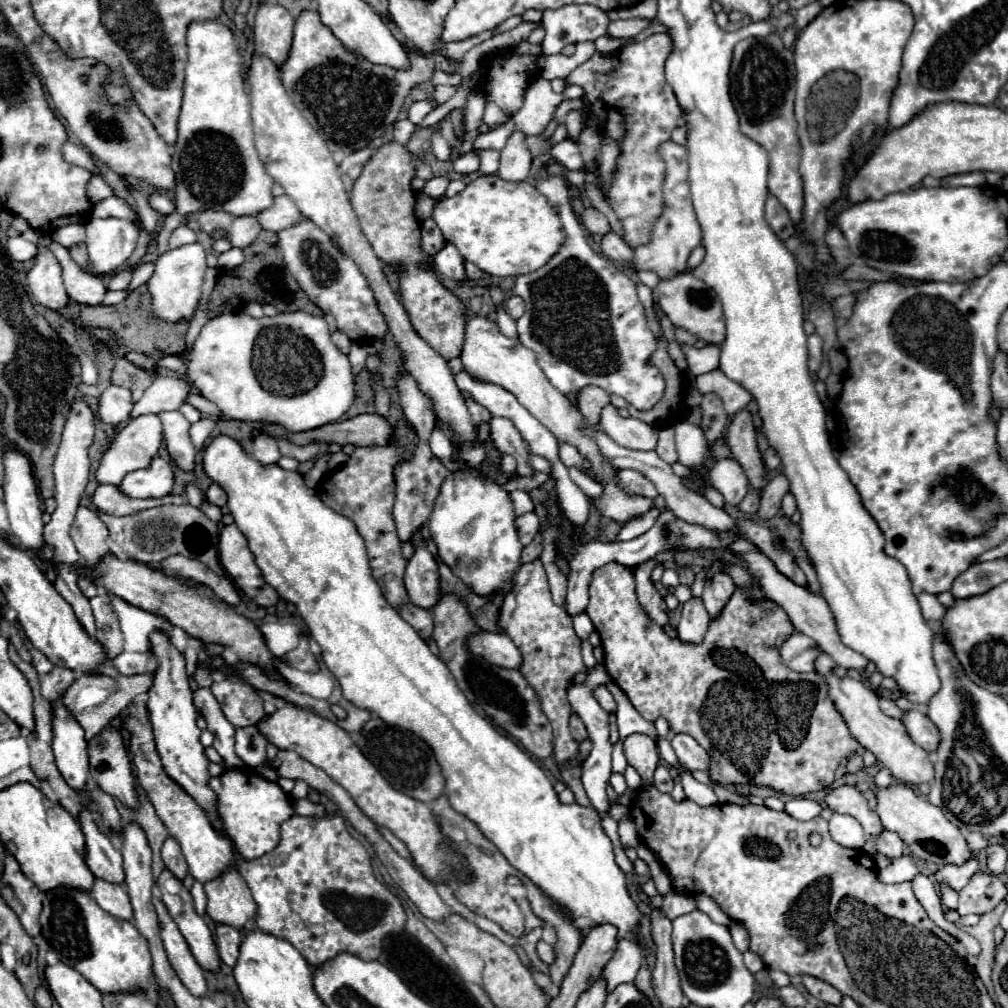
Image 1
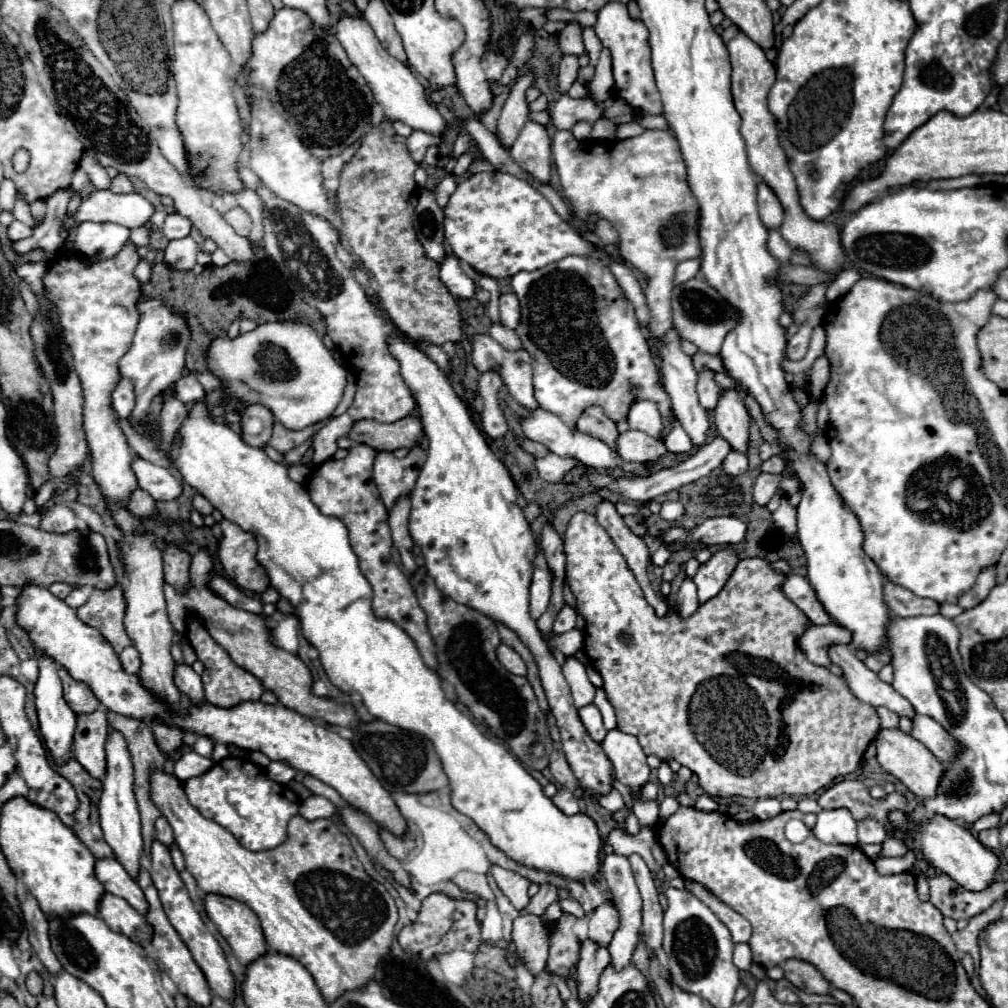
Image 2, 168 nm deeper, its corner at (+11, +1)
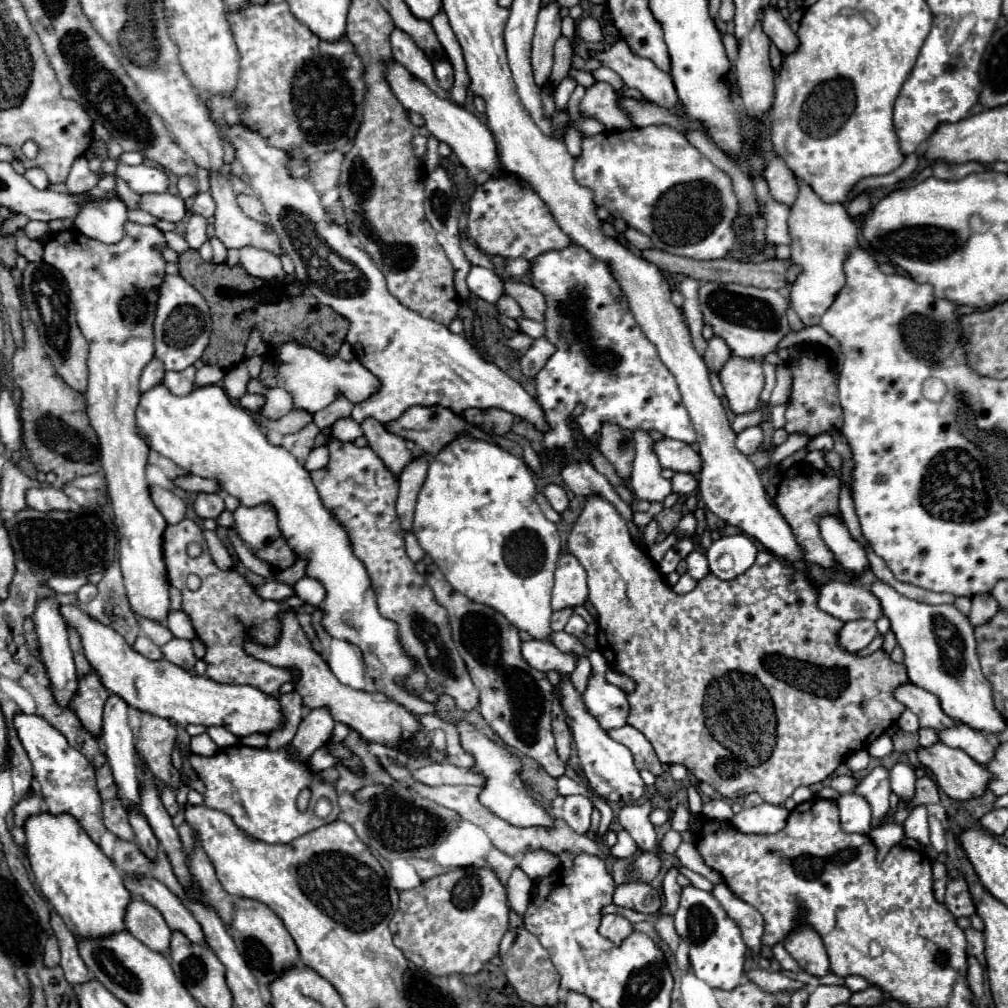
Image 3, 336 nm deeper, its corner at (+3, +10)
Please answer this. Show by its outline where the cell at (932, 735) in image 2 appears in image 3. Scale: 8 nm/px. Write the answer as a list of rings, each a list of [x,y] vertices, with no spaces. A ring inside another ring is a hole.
[[[959,723],[955,727],[949,727],[949,729],[941,729],[939,737],[945,745],[963,749],[969,757],[973,757],[981,765],[989,765],[995,757],[997,743],[993,743],[987,735],[967,727],[963,723]]]

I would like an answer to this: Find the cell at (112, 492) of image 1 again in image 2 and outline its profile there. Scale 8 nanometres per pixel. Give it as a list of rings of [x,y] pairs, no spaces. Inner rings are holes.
[[[133,490],[129,500],[127,500],[127,506],[125,506],[133,516],[151,516],[153,510],[155,510],[155,500],[149,498],[149,494],[145,494],[143,490]]]

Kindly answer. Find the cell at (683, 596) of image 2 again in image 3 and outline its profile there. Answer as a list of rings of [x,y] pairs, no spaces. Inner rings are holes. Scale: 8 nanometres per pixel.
[[[695,549],[695,551],[691,551],[687,557],[685,557],[685,561],[687,561],[687,571],[689,571],[689,575],[693,577],[693,579],[703,579],[705,575],[709,575],[709,561],[707,561],[707,557],[705,557],[705,553],[701,551],[701,549]]]

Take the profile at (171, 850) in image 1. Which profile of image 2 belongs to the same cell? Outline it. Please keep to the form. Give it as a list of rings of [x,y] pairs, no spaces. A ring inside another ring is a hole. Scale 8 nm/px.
[[[159,816],[157,818],[157,822],[155,822],[155,828],[157,828],[157,840],[163,844],[163,846],[167,846],[169,850],[171,850],[171,846],[173,846],[173,830],[171,830],[171,826],[169,826],[169,822],[163,818],[163,816]]]

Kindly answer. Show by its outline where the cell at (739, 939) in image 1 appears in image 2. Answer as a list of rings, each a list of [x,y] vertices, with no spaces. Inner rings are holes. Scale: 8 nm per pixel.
[[[685,880],[685,886],[687,886],[687,890],[693,892],[703,904],[707,904],[707,906],[715,912],[715,916],[729,928],[735,944],[737,944],[737,942],[747,942],[747,940],[751,938],[751,926],[749,926],[749,922],[747,922],[741,914],[737,914],[735,910],[731,910],[729,906],[725,906],[721,900],[717,900],[717,898],[715,898],[709,890],[705,890],[701,884],[697,884],[697,882],[693,882],[693,880]]]

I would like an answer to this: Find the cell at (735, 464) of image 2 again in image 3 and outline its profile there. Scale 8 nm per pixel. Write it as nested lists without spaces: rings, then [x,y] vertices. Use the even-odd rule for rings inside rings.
[[[749,427],[737,435],[737,449],[745,455],[753,455],[763,441],[761,427]]]

